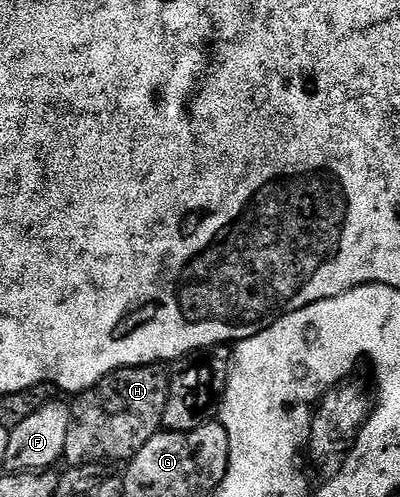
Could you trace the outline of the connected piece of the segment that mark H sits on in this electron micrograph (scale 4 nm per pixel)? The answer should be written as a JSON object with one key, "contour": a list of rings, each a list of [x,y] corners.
{"contour":[[[148,365],[145,367],[122,367],[113,373],[109,373],[105,377],[101,377],[101,381],[97,381],[97,385],[93,385],[87,391],[80,391],[74,396],[75,403],[72,402],[70,404],[71,416],[69,417],[69,434],[65,436],[65,449],[63,450],[63,459],[65,460],[67,467],[84,467],[90,463],[107,463],[108,461],[112,461],[111,459],[123,459],[122,461],[129,461],[132,457],[134,457],[134,455],[136,455],[137,452],[141,450],[141,448],[145,445],[145,441],[149,441],[155,435],[159,434],[161,428],[163,427],[163,414],[165,413],[165,405],[167,404],[167,398],[169,397],[169,375],[166,370],[163,372],[161,368],[162,366],[159,365]]]}

